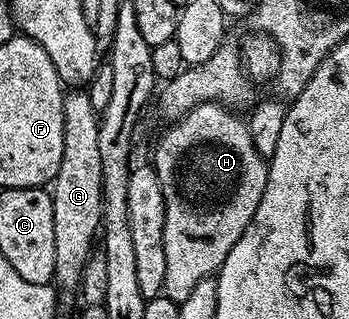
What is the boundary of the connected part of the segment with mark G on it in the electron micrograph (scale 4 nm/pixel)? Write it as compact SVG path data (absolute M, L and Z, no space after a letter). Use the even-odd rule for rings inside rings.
M73 89L65 93L64 99L64 129L63 157L60 167L51 185L53 195L52 210L55 226L55 271L53 281L62 294L76 294L81 287L81 276L85 265L94 254L93 240L98 240L99 228L102 226L102 167L99 142L99 113L91 105L88 92Z

